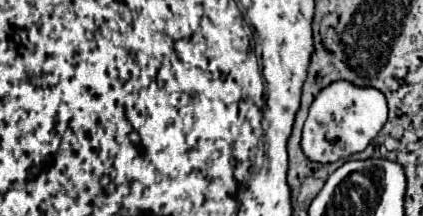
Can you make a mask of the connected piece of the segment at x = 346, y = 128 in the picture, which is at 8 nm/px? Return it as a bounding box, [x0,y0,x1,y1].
[301,80,387,164]

